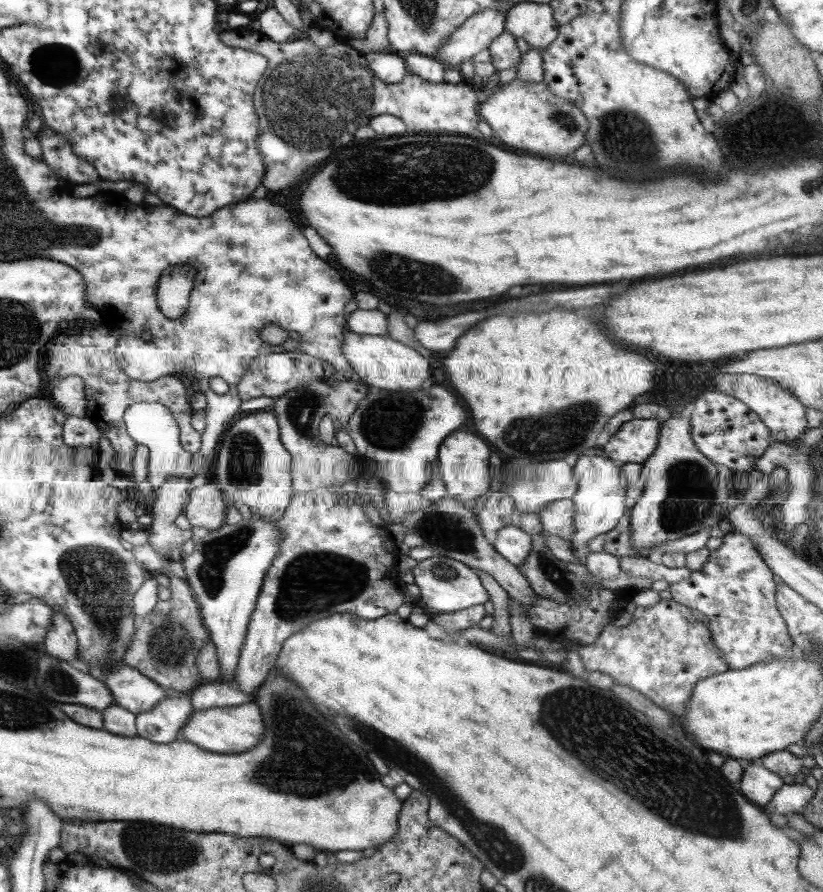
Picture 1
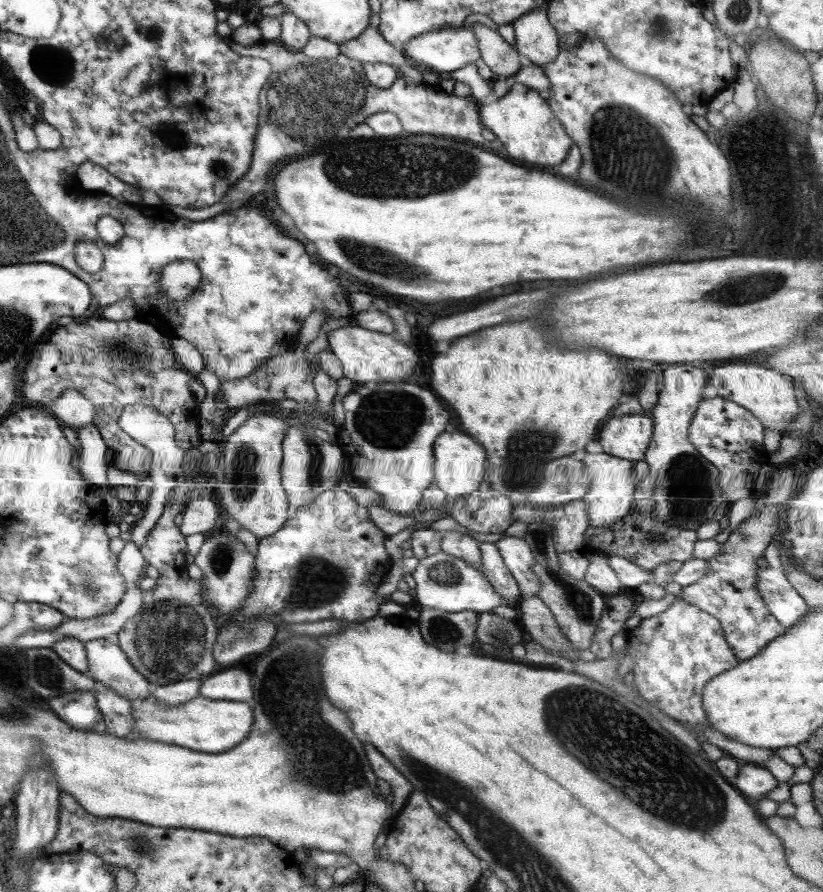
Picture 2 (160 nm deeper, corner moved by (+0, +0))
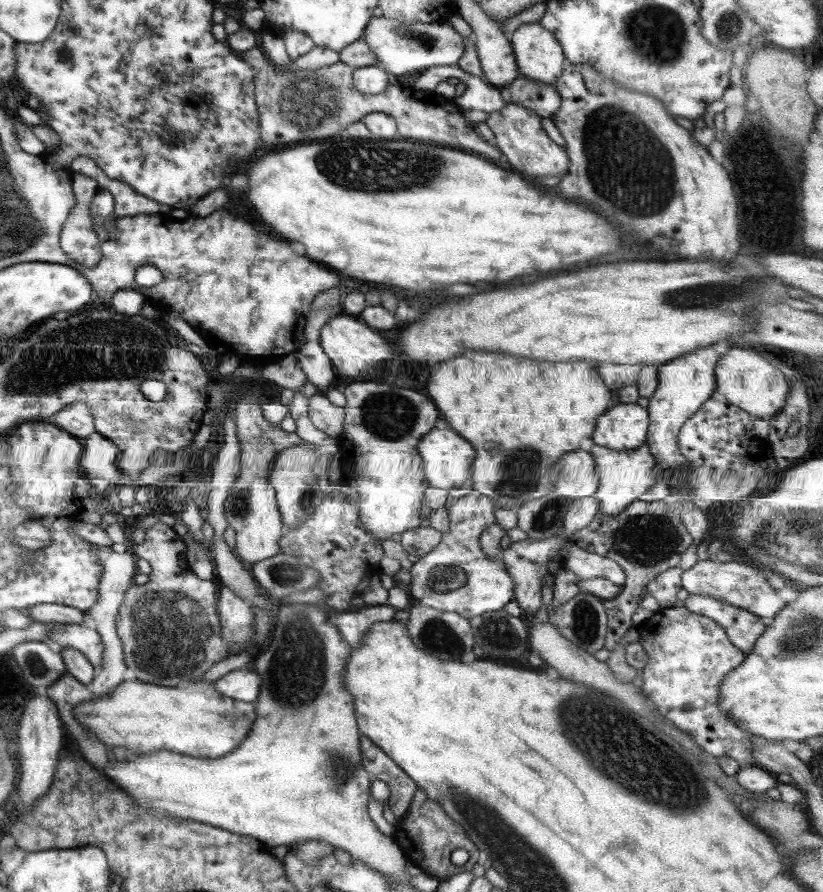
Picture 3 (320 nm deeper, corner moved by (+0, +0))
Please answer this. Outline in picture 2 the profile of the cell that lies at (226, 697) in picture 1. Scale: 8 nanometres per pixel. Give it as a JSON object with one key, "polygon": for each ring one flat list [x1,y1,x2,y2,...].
{"polygon":[[231,668,216,671,204,679,200,695,210,700,229,700,251,703,254,696,252,673,243,669]]}

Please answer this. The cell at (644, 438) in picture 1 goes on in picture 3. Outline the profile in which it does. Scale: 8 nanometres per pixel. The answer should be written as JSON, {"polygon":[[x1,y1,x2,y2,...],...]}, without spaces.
{"polygon":[[613,403,597,418,591,439,617,451,629,451,647,442,649,412,638,403]]}

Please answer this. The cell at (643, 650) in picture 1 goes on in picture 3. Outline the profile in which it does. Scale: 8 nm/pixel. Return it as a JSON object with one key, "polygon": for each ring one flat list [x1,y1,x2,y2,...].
{"polygon":[[685,606,658,609,648,620,642,622,637,630,638,642,649,656,646,666,640,670,643,680,641,691,649,702,655,705,657,712,680,730,687,732,707,754,733,758,739,764,739,769,758,766,753,753,753,744,750,742,752,734,728,720,728,715,721,711,719,705,721,682,729,672,736,670,744,662,747,653,736,648,730,642,724,628,714,620,690,612]]}

